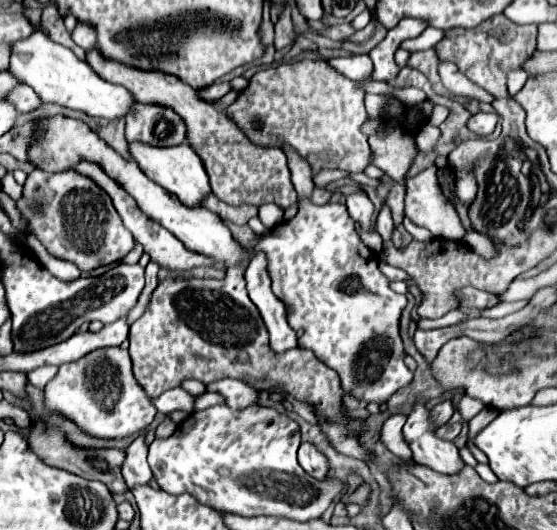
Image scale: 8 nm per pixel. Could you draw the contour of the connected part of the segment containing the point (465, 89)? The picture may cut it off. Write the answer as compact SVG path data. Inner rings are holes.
M439 62L439 76L441 76L443 84L445 84L453 94L471 96L471 98L477 98L477 100L481 100L481 102L490 104L494 100L493 96L487 94L483 88L479 88L477 84L473 84L471 80L467 80L453 64Z

